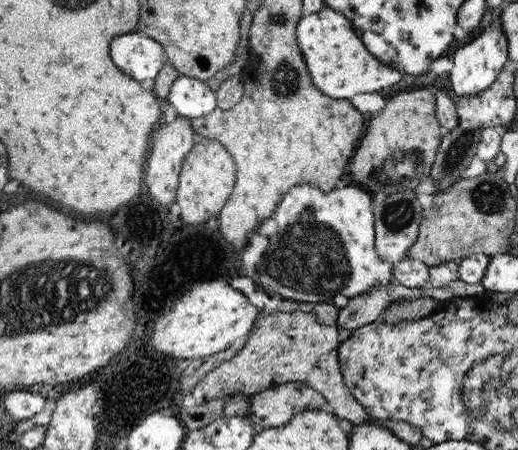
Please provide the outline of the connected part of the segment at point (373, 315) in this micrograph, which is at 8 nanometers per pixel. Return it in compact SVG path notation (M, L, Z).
M399 283L375 286L369 293L351 297L349 305L338 310L335 325L338 329L354 330L373 323L389 305L421 298L420 289L421 287L405 287Z

